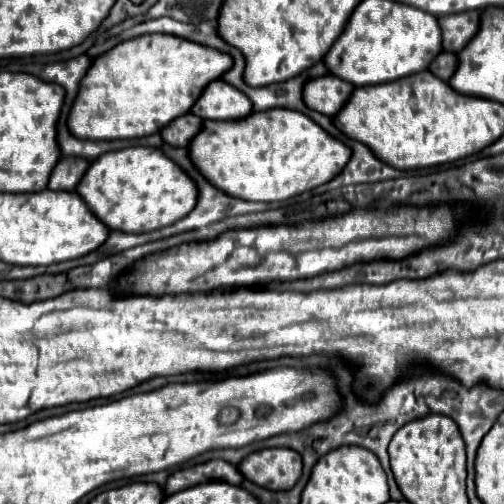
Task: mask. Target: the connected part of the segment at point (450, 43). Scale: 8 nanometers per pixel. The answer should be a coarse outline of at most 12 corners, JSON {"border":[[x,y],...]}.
{"border":[[479,11],[439,17],[443,51],[459,53],[479,29]]}

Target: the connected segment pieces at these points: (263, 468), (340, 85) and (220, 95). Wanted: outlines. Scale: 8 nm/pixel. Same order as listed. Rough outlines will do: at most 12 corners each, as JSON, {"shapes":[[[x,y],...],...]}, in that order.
{"shapes":[[[295,449],[251,453],[239,471],[273,491],[291,489],[303,469]],[[335,75],[307,81],[303,101],[333,117],[353,85]],[[223,79],[205,87],[191,113],[243,119],[251,101]]]}

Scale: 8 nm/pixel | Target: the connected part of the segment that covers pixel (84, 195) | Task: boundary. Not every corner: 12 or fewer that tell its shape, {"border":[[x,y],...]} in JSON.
{"border":[[153,147],[97,157],[75,191],[113,231],[185,217],[195,183]]}

